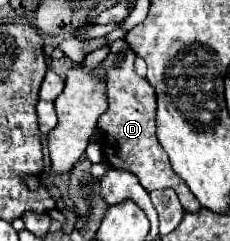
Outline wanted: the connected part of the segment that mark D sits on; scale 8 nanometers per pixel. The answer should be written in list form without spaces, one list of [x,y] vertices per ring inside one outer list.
[[[116,40],[110,44],[112,52],[104,60],[104,66],[108,66],[108,110],[98,118],[98,128],[102,130],[104,142],[102,152],[106,156],[106,162],[112,168],[128,170],[142,180],[142,186],[152,190],[164,190],[172,188],[186,212],[198,212],[202,206],[192,198],[192,192],[180,178],[176,178],[176,172],[172,170],[168,162],[168,154],[164,154],[164,148],[160,146],[156,138],[156,92],[150,86],[148,80],[140,78],[134,70],[134,52],[126,48],[122,40]]]

